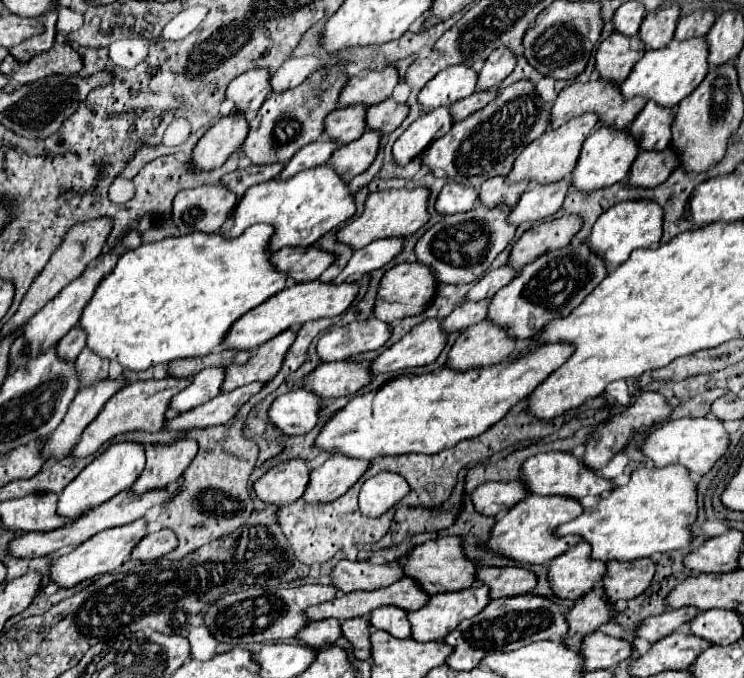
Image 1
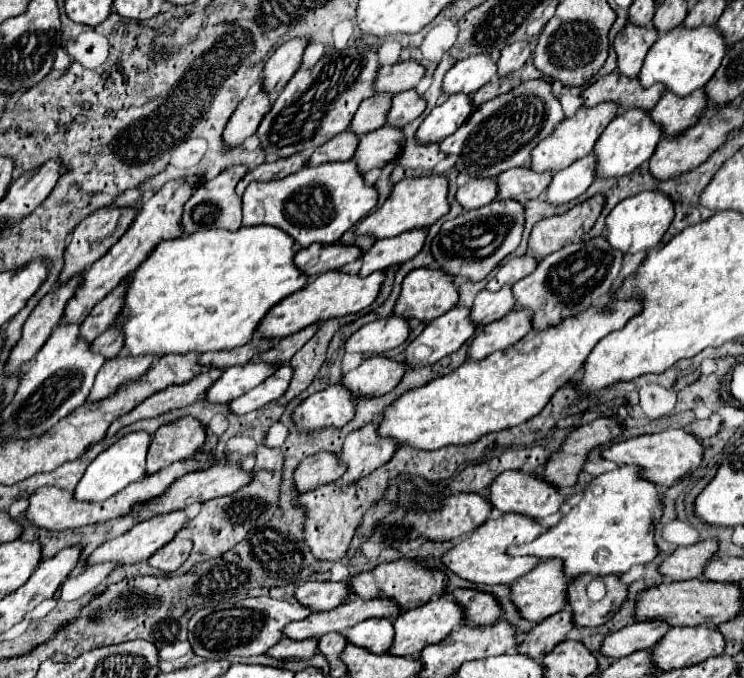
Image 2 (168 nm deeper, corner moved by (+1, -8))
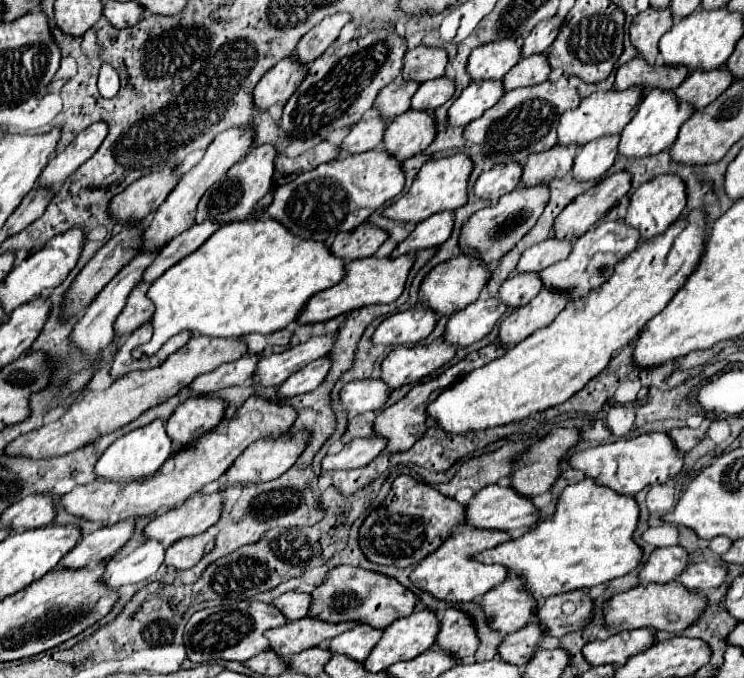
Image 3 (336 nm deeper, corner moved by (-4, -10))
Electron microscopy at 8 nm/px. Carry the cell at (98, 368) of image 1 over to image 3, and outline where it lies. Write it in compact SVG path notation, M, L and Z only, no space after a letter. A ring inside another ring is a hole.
M139 284L133 288L133 292L129 294L127 298L127 304L123 308L123 312L117 316L113 328L115 328L115 334L119 338L123 336L129 336L131 332L135 332L139 326L143 326L145 322L151 320L151 314L155 310L153 302L145 296L147 294L147 286L149 284Z

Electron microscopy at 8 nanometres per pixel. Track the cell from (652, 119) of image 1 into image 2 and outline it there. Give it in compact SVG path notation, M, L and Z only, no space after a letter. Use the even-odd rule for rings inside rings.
M704 90L692 92L690 96L670 96L666 92L652 110L652 120L662 124L664 136L676 136L696 124L706 106L708 96Z

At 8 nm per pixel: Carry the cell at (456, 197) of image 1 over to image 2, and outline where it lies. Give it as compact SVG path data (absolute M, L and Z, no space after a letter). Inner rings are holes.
M470 178L468 184L458 188L456 192L456 200L464 206L464 210L486 206L496 196L498 196L496 178Z

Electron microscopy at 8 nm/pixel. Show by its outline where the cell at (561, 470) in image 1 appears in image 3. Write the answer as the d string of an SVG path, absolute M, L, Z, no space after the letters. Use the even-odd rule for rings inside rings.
M489 484L467 504L467 524L489 530L513 530L535 526L539 508L531 498L513 490L513 486Z

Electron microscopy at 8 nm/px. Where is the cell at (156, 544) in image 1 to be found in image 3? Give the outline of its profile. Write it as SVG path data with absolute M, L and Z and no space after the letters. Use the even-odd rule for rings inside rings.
M207 532L191 538L181 538L179 542L167 548L165 564L175 570L193 568L211 548L213 548L213 536Z

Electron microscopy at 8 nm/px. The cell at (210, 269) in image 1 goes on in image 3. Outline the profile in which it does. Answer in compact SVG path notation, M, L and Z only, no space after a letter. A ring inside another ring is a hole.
M259 218L255 222L231 222L221 226L207 238L195 252L163 272L147 290L147 298L155 304L151 318L153 338L141 350L155 354L171 336L179 332L191 332L193 336L209 338L237 338L245 334L273 334L297 320L297 314L305 302L325 288L335 286L345 274L345 262L335 258L323 242L299 240L283 224L271 218Z

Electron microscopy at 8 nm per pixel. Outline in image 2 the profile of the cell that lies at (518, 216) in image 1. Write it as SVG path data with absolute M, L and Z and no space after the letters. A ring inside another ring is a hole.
M590 152L590 156L576 160L574 164L570 164L570 168L556 172L546 190L546 200L550 204L570 202L584 194L592 182L594 182L594 154Z

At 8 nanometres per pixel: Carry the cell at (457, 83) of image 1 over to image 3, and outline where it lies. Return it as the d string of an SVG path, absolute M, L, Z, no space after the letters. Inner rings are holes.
M499 40L479 46L467 60L467 74L473 82L501 80L521 60L521 46L515 40Z

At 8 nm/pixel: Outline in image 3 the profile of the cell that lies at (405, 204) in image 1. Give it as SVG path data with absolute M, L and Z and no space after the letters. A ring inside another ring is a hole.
M455 154L451 158L441 158L441 160L429 160L415 176L409 192L383 210L383 218L395 220L395 222L419 224L437 212L461 208L467 202L467 180L469 180L471 168L473 164L465 154Z

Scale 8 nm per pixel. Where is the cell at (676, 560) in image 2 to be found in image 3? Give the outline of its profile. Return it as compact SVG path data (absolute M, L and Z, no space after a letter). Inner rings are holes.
M667 546L667 548L657 548L647 564L641 568L639 578L641 582L671 582L677 580L679 574L683 574L683 570L689 564L689 552L681 546Z

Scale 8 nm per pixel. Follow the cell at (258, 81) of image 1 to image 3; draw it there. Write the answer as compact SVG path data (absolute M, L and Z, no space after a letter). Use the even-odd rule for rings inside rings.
M333 14L327 16L321 24L317 24L313 30L309 30L297 44L293 58L299 60L301 64L309 64L315 58L319 58L331 42L339 36L341 28L349 22L349 14Z

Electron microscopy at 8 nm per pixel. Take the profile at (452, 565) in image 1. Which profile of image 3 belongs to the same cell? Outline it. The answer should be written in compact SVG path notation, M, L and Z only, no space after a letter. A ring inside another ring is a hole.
M339 566L333 568L327 576L327 580L313 590L313 606L311 606L311 616L325 620L325 622L343 622L343 620L359 620L363 624L369 626L377 626L377 628L387 628L389 624L393 624L395 620L409 616L419 598L415 592L407 590L405 586L401 586L395 578L379 574L379 572L371 572L371 570L363 570L363 568L355 568L355 566Z

